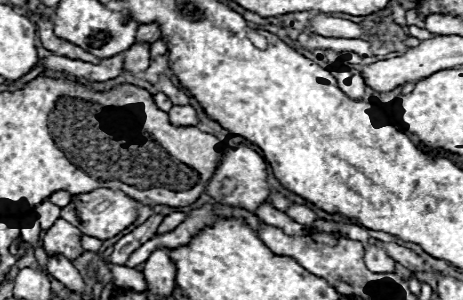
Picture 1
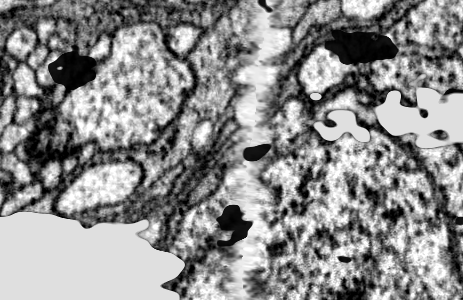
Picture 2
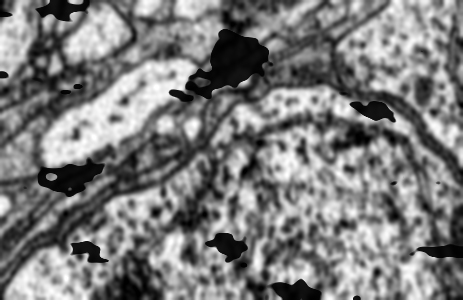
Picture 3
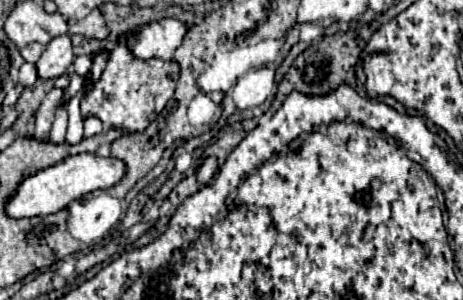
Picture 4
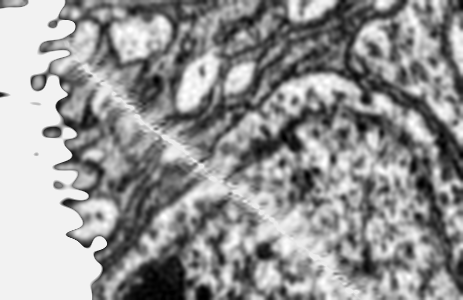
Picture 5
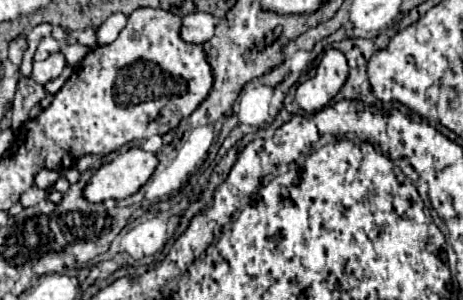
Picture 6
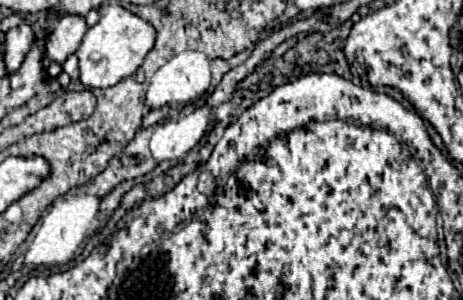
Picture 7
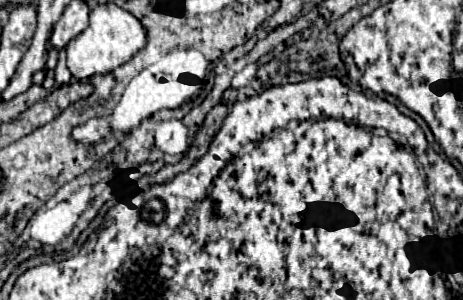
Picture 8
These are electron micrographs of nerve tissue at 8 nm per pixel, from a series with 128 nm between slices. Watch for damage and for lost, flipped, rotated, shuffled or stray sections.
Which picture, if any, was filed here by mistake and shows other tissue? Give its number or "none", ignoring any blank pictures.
1

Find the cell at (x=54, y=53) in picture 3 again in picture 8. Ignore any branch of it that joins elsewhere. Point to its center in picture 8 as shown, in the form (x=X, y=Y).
(x=63, y=75)

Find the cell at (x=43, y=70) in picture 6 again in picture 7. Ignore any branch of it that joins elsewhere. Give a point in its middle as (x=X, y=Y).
(x=66, y=39)

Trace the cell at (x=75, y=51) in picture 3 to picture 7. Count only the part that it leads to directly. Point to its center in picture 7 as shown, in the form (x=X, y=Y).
(x=113, y=49)

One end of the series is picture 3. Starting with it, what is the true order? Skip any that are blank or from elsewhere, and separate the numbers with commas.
3, 8, 7, 5, 4, 2, 6

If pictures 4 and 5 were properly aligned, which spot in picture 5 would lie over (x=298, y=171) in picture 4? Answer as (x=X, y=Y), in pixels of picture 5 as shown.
(x=300, y=171)

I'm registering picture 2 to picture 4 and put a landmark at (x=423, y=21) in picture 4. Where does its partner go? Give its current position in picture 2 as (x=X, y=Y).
(x=424, y=14)

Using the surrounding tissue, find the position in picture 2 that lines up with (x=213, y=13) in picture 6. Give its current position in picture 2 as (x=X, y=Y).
(x=212, y=20)

